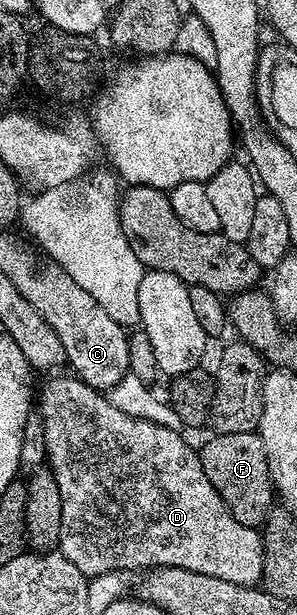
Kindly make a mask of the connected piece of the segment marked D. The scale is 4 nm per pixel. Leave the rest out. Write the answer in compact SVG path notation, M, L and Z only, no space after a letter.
M57 374L44 388L38 391L38 414L42 417L42 429L46 437L47 466L54 473L54 481L58 483L58 493L62 493L62 537L59 552L65 555L83 575L95 577L111 571L135 572L135 567L151 569L161 565L190 569L194 573L206 573L206 577L218 577L222 581L230 581L234 585L250 587L261 582L264 573L264 541L261 532L255 527L242 525L230 513L230 509L222 501L222 497L210 485L210 477L206 477L206 469L202 469L202 461L197 448L191 447L174 428L164 423L154 423L151 419L136 419L133 415L122 413L101 392L86 385L75 374Z

